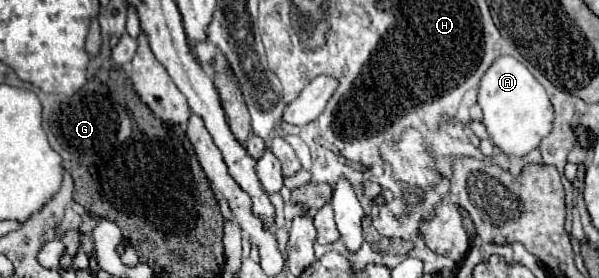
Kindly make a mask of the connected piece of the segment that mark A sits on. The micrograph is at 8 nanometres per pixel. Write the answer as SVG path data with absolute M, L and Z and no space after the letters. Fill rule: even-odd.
M502 55L486 71L480 81L478 105L484 111L484 125L494 145L508 157L524 157L540 147L540 141L550 135L554 109L546 95L546 89L534 79L534 75L512 55Z

